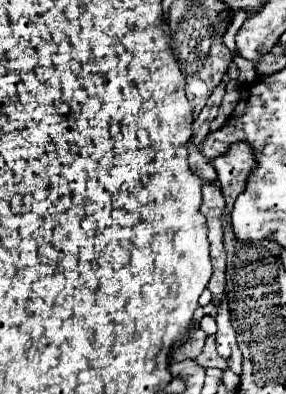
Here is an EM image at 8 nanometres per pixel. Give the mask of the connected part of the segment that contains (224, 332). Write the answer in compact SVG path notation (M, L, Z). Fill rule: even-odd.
M222 299L222 303L218 305L218 315L216 315L216 323L218 323L218 333L216 333L216 351L220 357L226 359L228 367L240 375L240 361L242 361L242 353L236 345L236 333L230 325L230 313L228 313L228 303L226 299Z

